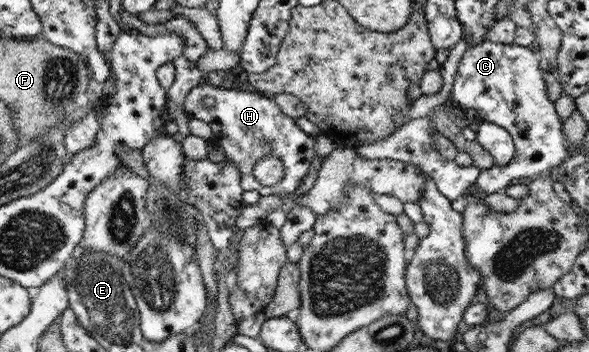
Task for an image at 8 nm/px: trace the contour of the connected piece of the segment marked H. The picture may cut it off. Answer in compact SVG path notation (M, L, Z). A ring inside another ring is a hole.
M205 79L200 85L195 86L190 94L187 94L184 107L189 117L203 120L211 126L214 136L209 139L209 142L221 147L221 150L225 152L225 159L231 160L239 168L241 188L244 191L256 190L258 197L277 195L284 198L286 194L295 192L303 184L315 154L317 140L299 128L295 119L285 115L272 96L256 93L243 84L211 86ZM205 96L215 98L218 104L217 110L207 111L201 106L201 100ZM276 144L281 151L280 159L284 164L285 175L277 185L265 186L255 178L255 161L263 157L265 152L271 152L276 148Z

